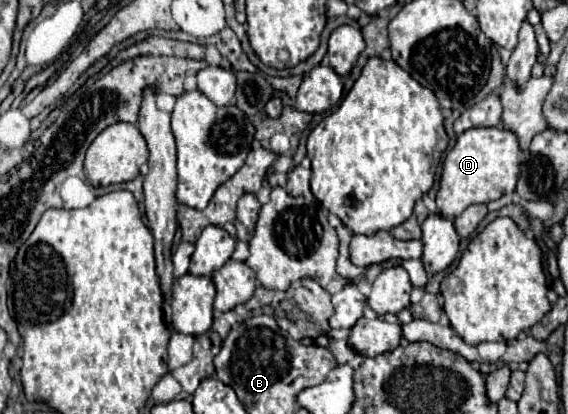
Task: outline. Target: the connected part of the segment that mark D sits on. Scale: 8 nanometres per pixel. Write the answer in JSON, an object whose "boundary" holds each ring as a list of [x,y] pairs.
{"boundary":[[[471,128],[463,132],[453,150],[445,156],[437,192],[437,212],[449,220],[457,218],[471,204],[489,204],[513,192],[519,176],[519,144],[513,132],[503,128]]]}

